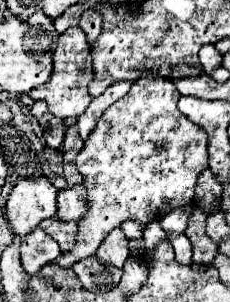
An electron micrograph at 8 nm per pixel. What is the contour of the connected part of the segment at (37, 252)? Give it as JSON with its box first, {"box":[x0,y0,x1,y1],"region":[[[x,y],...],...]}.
{"box":[20,228,62,274],"region":[[[40,228],[32,230],[22,238],[20,254],[22,254],[22,266],[28,274],[36,274],[42,266],[58,258],[60,252],[62,252],[60,246]]]}

